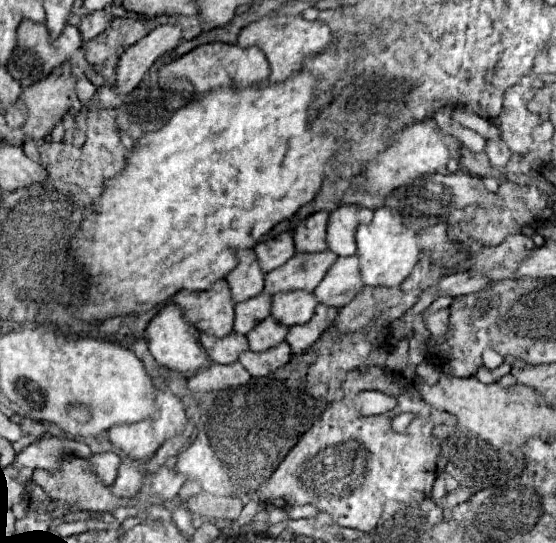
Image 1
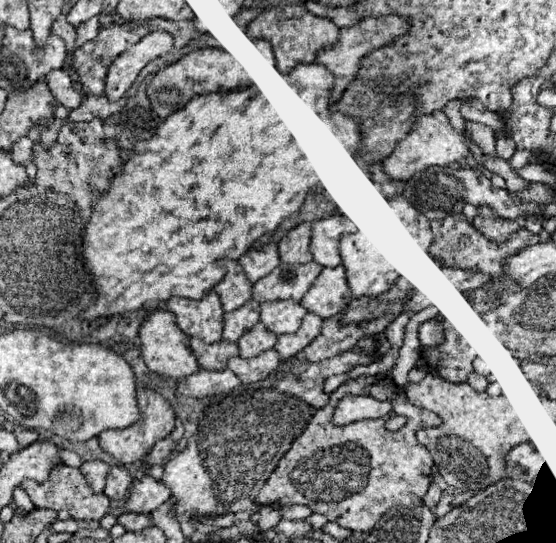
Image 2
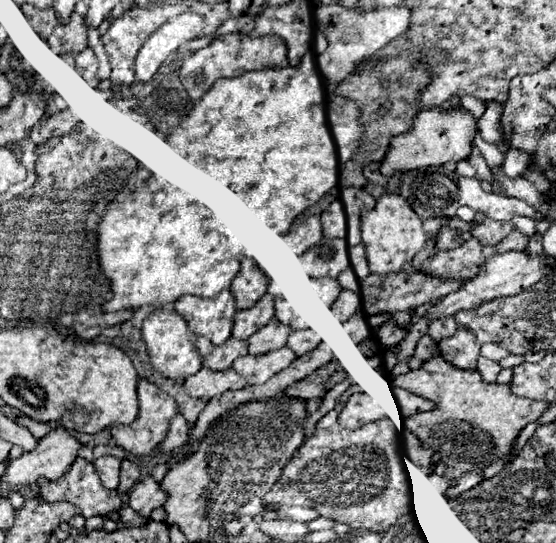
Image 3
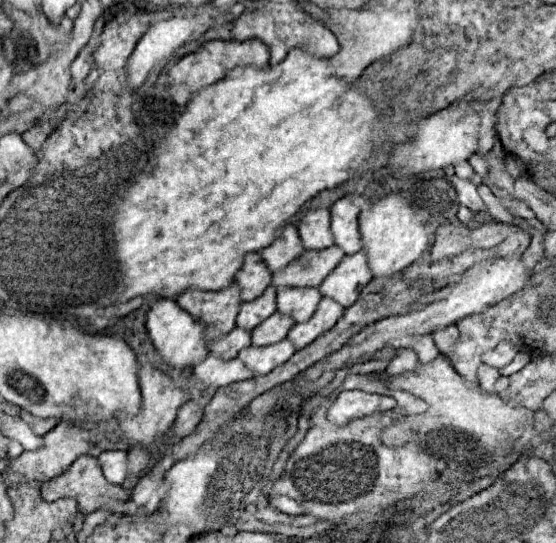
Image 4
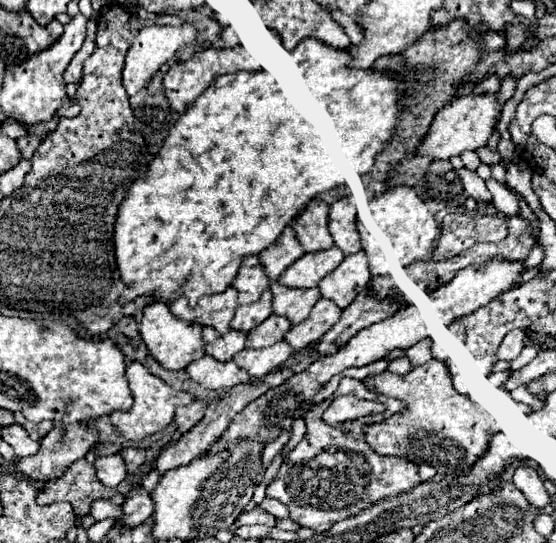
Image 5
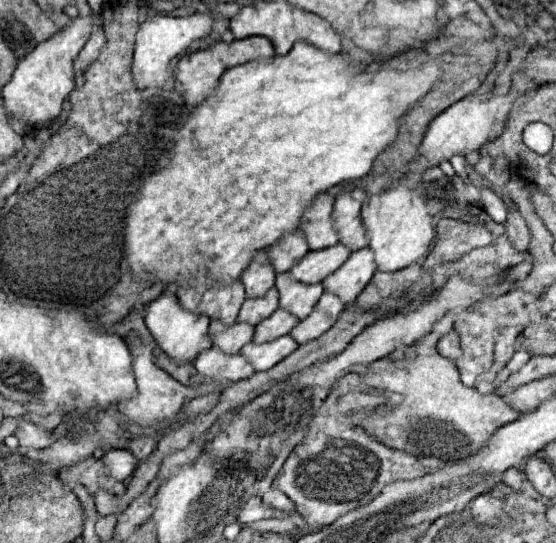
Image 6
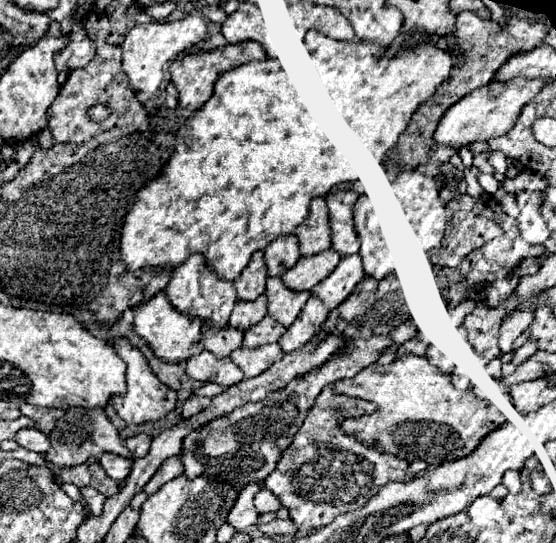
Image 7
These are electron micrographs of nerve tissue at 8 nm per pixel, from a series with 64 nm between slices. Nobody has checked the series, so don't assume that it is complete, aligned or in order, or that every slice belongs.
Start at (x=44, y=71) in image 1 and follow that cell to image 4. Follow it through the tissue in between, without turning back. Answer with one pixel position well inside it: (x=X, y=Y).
(x=33, y=38)

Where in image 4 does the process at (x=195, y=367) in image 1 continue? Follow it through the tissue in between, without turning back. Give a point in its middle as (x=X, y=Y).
(x=181, y=340)

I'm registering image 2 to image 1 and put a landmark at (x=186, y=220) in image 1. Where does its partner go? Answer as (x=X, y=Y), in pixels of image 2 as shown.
(x=171, y=231)

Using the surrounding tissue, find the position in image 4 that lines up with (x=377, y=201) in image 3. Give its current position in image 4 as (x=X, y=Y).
(x=374, y=209)

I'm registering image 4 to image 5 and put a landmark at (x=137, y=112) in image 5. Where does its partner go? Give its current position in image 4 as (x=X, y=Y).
(x=145, y=105)

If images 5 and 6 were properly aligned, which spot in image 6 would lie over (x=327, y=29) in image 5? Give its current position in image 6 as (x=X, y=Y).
(x=317, y=37)

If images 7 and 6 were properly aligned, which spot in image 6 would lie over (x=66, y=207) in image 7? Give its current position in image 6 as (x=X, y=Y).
(x=81, y=197)

